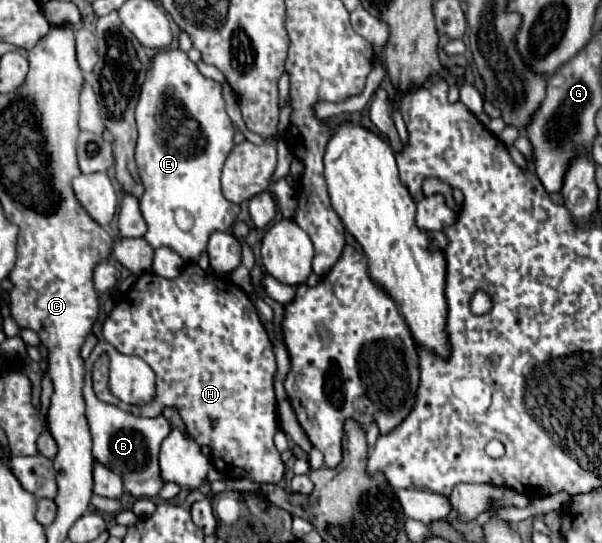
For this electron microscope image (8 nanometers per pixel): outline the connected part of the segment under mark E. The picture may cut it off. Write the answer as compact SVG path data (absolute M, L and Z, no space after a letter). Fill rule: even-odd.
M161 49L151 61L151 71L143 81L143 91L135 109L139 141L135 149L135 161L139 167L145 193L139 199L141 213L145 213L147 233L145 241L153 247L171 247L185 261L197 261L207 247L207 239L215 231L229 231L239 215L239 205L227 201L221 191L221 171L227 155L233 149L235 125L225 111L225 101L221 95L221 85L213 79L201 75L197 65L181 49ZM175 209L185 209L193 217L193 227L183 231L175 223Z

